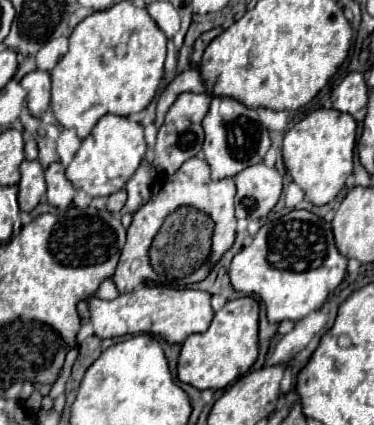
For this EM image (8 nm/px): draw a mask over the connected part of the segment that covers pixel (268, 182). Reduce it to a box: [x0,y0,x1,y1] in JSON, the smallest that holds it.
[235,163,283,219]

